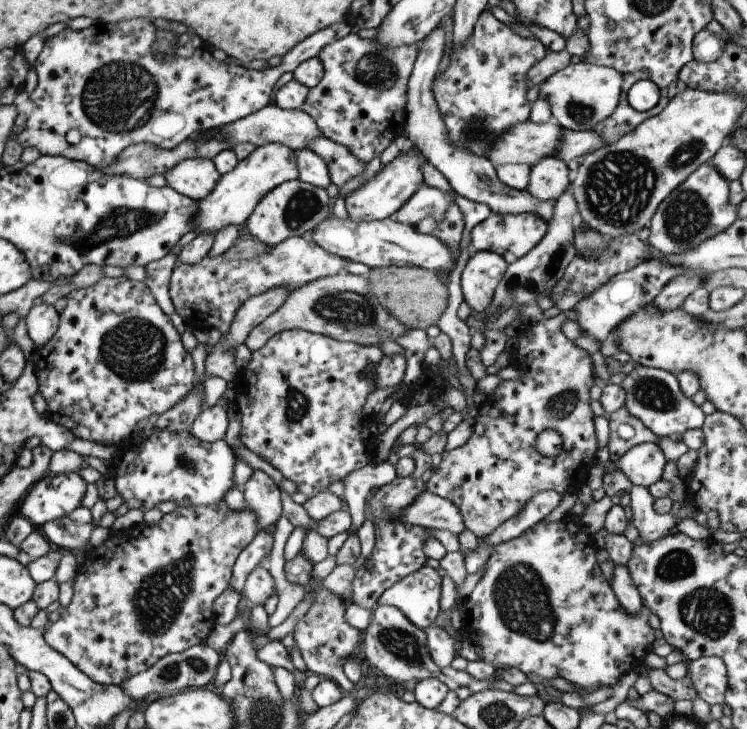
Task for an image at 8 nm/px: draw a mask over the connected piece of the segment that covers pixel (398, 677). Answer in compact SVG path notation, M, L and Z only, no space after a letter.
M376 605L371 613L369 626L361 632L361 651L362 659L365 659L370 666L377 668L387 679L393 683L415 682L423 679L437 679L442 682L449 691L456 688L465 687L471 693L477 693L487 689L495 678L487 680L476 680L469 676L465 671L458 671L449 667L438 667L429 656L426 647L426 634L414 624L411 624L407 617L391 605Z

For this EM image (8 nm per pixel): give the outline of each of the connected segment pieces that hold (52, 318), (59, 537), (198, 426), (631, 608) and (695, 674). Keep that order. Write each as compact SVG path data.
M46 303L33 305L29 309L24 317L25 328L27 336L34 344L34 350L44 347L49 339L56 334L60 317L53 306Z
M79 505L68 515L45 522L39 530L53 547L59 550L61 548L73 550L74 557L79 565L87 549L87 539L95 528L90 518L90 509Z
M215 404L202 410L191 423L189 432L197 439L208 443L221 440L227 430L227 408Z
M614 565L610 578L610 587L619 604L629 614L634 615L643 611L640 596L628 571L628 565Z
M699 657L686 662L686 674L701 700L710 706L724 702L727 688L726 666L719 657Z

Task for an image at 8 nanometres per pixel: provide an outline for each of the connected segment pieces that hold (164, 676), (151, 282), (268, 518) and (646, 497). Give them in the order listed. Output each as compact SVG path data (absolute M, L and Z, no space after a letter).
M204 642L190 646L178 653L166 654L155 661L147 670L130 676L119 686L133 699L139 701L146 695L157 696L161 692L174 695L180 691L199 687L210 687L215 669L221 660L221 655Z
M176 243L163 258L152 260L143 267L145 269L145 277L142 282L151 292L159 309L168 317L175 313L174 306L172 305L168 294L170 274L182 248L183 246Z
M256 469L249 473L241 489L244 502L256 514L258 530L275 524L282 514L282 504L279 503L278 486L271 478Z
M631 485L627 494L624 497L624 504L628 510L628 515L631 516L630 522L637 529L639 541L654 541L665 536L668 530L674 530L675 519L671 514L657 514L652 507L652 496L649 491L641 485Z

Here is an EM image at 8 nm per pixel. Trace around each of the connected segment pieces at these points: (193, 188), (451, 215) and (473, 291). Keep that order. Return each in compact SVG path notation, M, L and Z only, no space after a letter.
M185 159L163 176L168 187L197 202L213 190L220 174L210 160Z
M455 202L446 208L439 222L434 217L428 216L419 219L419 222L412 227L416 233L440 240L448 248L453 259L456 260L459 256L459 242L461 242L461 234L463 234L463 216Z
M472 252L459 278L462 301L471 312L481 314L486 310L507 265L498 254Z

